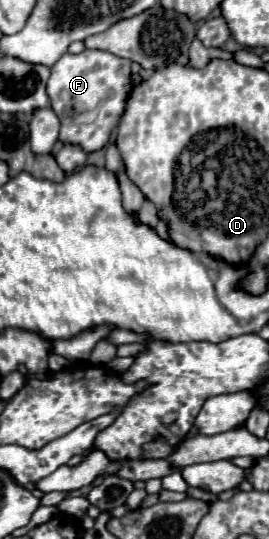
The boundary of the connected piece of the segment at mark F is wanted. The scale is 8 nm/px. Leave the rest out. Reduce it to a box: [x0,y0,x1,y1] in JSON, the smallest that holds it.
[46,50,132,154]

